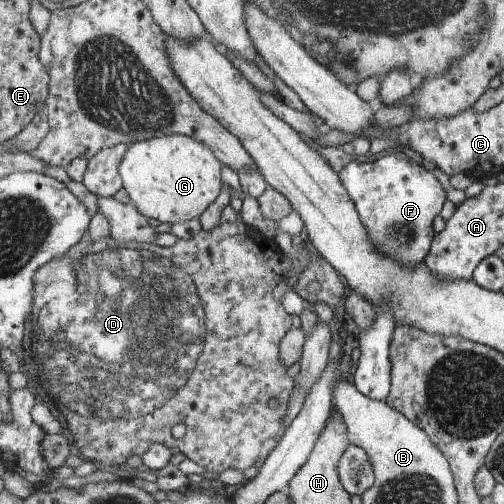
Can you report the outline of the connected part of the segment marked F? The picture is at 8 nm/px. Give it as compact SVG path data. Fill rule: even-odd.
M397 149L383 152L371 163L357 159L345 164L339 176L358 207L375 250L405 268L423 263L434 239L431 220L439 214L441 204L445 202L445 192L437 178L423 170L421 164L404 160Z

